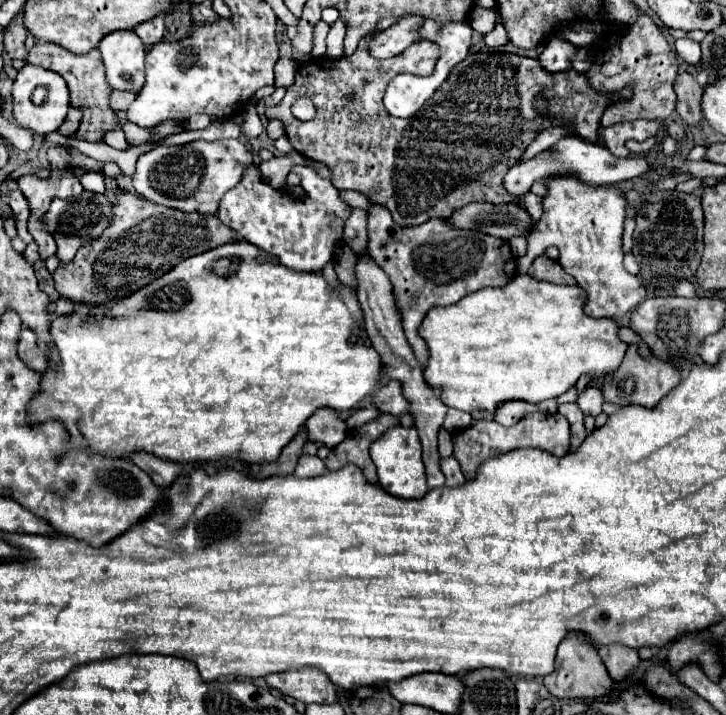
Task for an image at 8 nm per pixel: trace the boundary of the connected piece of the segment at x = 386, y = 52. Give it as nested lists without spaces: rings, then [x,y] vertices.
[[[407,16],[389,26],[383,32],[377,32],[375,38],[371,40],[371,54],[379,60],[383,58],[393,58],[401,54],[405,48],[421,40],[421,26],[423,18],[421,16]]]

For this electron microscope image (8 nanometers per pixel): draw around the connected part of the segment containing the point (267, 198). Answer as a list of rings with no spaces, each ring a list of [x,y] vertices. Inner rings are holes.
[[[253,164],[247,168],[243,180],[225,192],[217,216],[225,226],[231,226],[239,238],[245,238],[269,254],[279,256],[279,262],[285,266],[319,272],[331,260],[333,246],[343,236],[343,226],[351,206],[339,198],[339,192],[333,184],[311,184],[315,182],[315,174],[309,168],[293,166],[293,172],[301,178],[301,188],[307,194],[305,200],[267,186],[261,180],[257,164]]]

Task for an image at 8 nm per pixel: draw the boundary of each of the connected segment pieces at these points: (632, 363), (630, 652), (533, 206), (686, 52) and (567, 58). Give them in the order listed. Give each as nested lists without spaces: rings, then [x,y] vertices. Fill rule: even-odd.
[[[629,346],[621,366],[603,380],[603,398],[605,402],[611,402],[615,406],[639,404],[643,408],[655,408],[659,400],[679,384],[679,380],[681,380],[679,370],[675,370],[673,366],[663,366],[663,362],[655,358],[643,360],[637,354],[637,346]]]
[[[617,642],[609,646],[599,646],[599,656],[613,680],[623,680],[639,664],[637,650]]]
[[[523,194],[521,196],[521,204],[527,208],[527,212],[529,214],[533,214],[533,218],[535,218],[535,222],[541,218],[541,198],[539,196],[535,196],[535,194]]]
[[[683,38],[683,40],[677,40],[675,42],[675,50],[679,56],[683,56],[685,62],[689,64],[697,64],[699,60],[695,56],[701,56],[701,44],[699,42],[693,42],[689,38]]]
[[[553,36],[545,44],[545,50],[541,52],[539,62],[549,72],[565,72],[571,68],[575,54],[577,54],[577,46],[573,46],[563,36]]]

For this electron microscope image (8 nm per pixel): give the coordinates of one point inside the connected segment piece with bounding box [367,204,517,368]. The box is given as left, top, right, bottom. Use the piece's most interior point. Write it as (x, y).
(433, 264)

